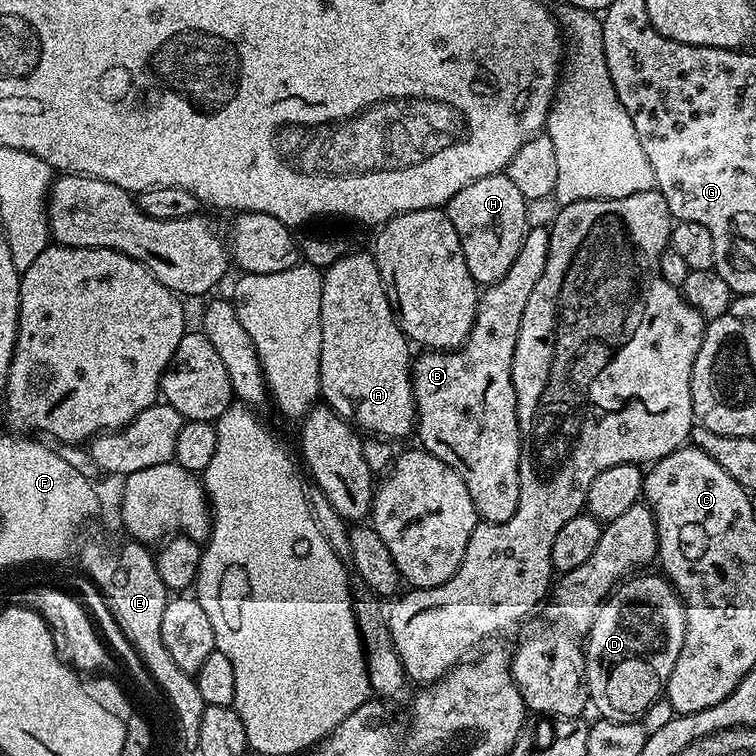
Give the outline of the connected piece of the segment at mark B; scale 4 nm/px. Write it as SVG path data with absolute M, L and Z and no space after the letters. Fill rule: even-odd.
M529 227L522 250L518 250L518 258L514 258L514 266L510 266L508 273L496 284L489 284L479 293L476 301L476 324L468 336L468 343L461 348L450 352L433 352L431 350L421 351L412 362L412 393L416 403L416 426L415 435L420 435L419 443L424 451L434 454L446 466L450 466L466 482L466 490L470 490L470 498L476 507L477 517L481 521L490 524L501 524L510 518L514 518L514 510L518 510L518 490L520 489L520 458L522 455L522 441L518 430L518 410L516 409L516 395L514 394L514 382L512 381L512 363L514 362L514 346L518 342L518 330L522 326L522 310L526 310L526 302L530 302L530 294L534 286L538 286L538 278L542 278L542 270L546 270L546 258L550 250L549 229Z

